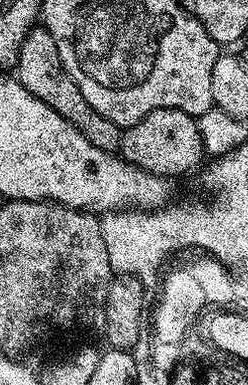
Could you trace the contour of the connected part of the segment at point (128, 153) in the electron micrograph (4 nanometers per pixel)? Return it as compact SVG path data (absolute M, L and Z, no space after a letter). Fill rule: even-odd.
M156 109L122 132L120 154L132 165L153 175L175 177L190 171L204 159L197 118L180 109Z

